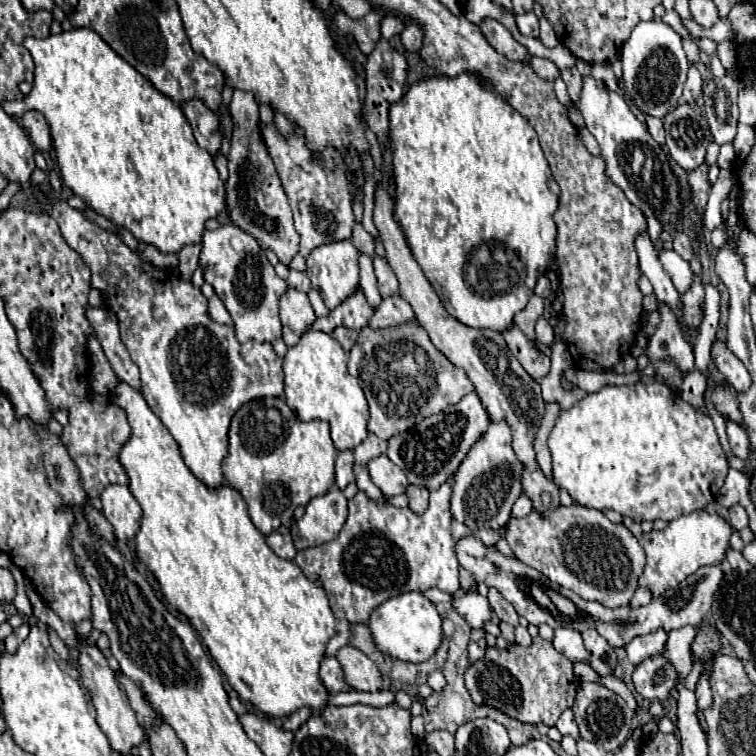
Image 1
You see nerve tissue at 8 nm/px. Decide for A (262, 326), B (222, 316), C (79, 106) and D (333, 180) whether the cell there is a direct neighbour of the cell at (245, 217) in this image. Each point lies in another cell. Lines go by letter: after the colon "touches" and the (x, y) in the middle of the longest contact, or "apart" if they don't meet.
A: touches (248, 233)
B: apart
C: touches (225, 195)
D: touches (281, 185)

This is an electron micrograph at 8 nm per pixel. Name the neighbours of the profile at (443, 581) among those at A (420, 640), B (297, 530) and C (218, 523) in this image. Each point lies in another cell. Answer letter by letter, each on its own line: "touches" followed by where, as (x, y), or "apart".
A: touches (390, 598)
B: touches (337, 534)
C: touches (320, 586)

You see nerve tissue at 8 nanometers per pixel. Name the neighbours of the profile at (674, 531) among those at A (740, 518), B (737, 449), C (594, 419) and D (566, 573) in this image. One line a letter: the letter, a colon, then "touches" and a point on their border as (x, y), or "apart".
A: touches (730, 524)
B: apart
C: touches (685, 514)
D: touches (645, 561)

